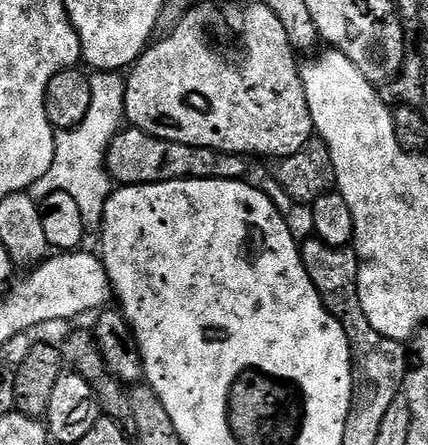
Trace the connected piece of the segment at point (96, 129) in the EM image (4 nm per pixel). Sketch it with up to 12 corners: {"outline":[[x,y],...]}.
{"outline":[[89,74],[90,107],[56,131],[54,162],[29,188],[66,192],[97,234],[114,185],[109,146],[124,125],[127,80]]}

